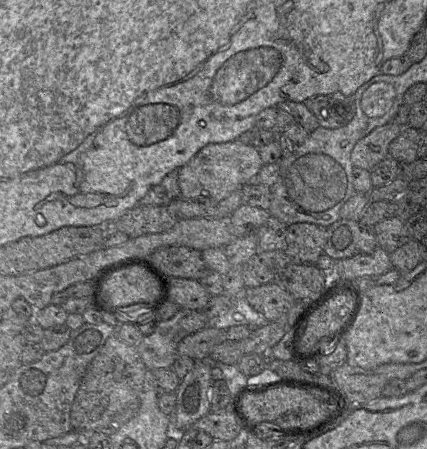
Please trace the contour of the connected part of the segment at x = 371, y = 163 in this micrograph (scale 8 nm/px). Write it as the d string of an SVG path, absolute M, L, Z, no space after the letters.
M389 122L360 139L351 152L353 166L371 171L388 157L389 146L399 136L402 128L396 123Z

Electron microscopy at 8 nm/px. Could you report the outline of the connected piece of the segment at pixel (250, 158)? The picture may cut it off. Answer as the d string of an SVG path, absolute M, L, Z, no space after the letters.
M238 140L209 144L178 171L179 197L211 198L220 202L237 189L254 181L263 166L259 151Z

